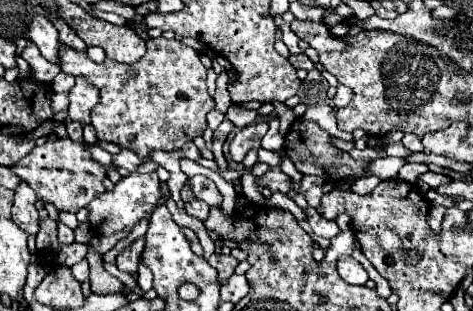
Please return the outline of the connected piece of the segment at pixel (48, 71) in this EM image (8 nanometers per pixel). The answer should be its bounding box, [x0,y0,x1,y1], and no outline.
[22,44,60,84]

